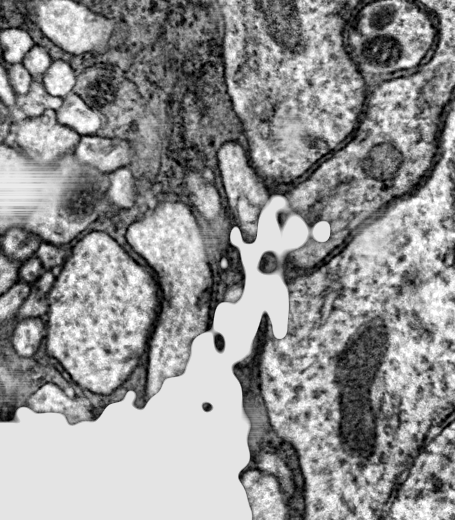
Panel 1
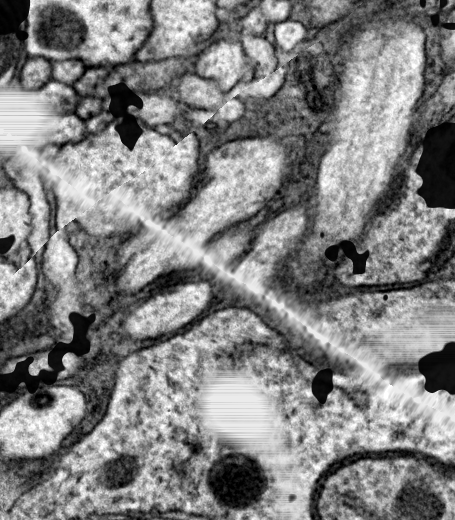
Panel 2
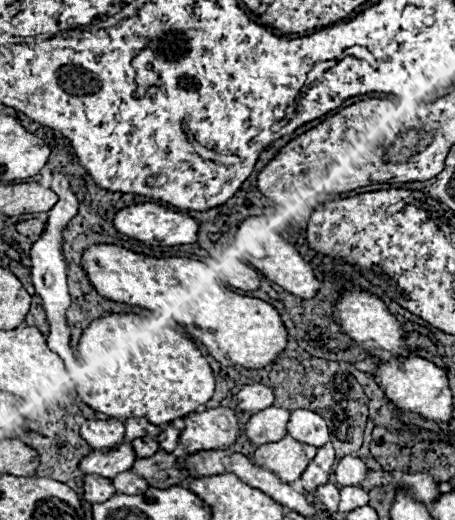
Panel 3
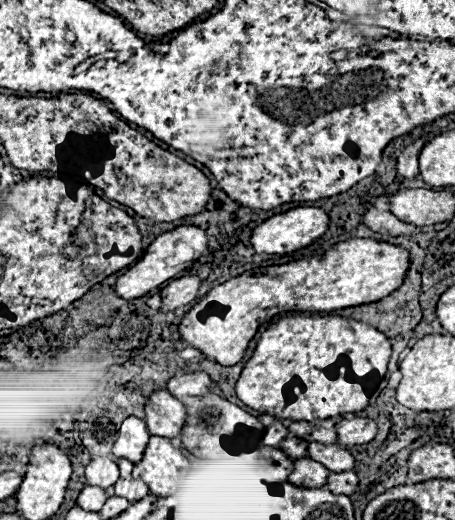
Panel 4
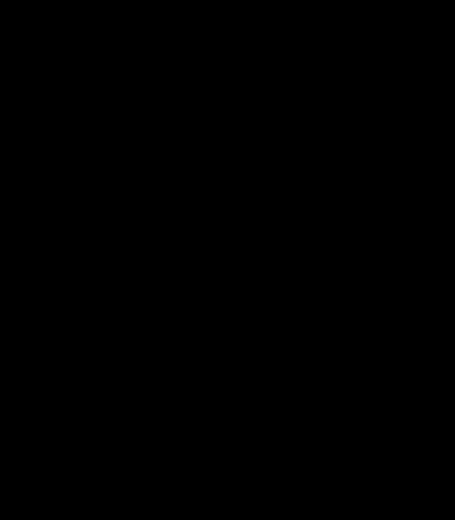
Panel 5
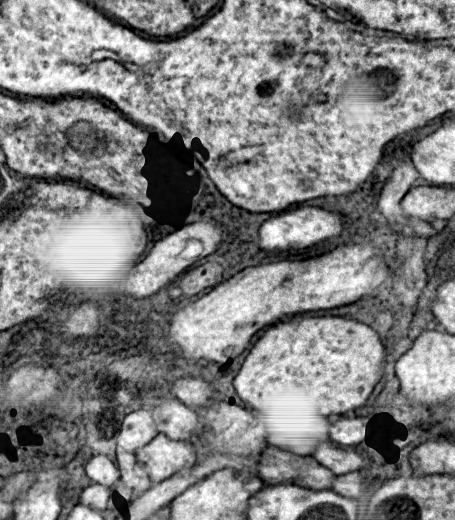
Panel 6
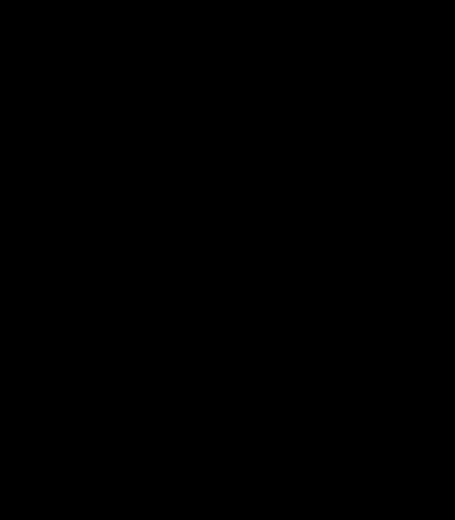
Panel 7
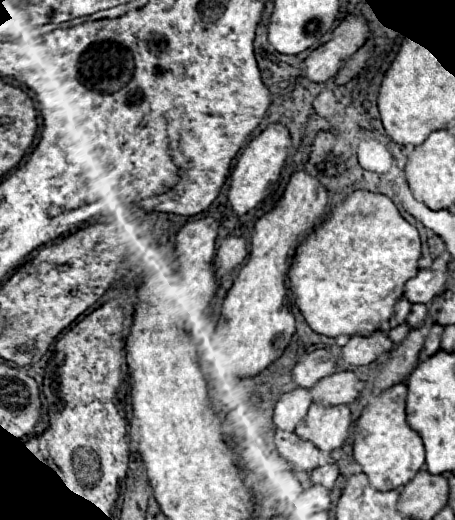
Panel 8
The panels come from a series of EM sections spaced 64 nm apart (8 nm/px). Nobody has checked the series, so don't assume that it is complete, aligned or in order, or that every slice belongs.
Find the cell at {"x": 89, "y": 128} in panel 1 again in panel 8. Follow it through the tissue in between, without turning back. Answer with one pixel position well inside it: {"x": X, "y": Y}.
{"x": 291, "y": 407}

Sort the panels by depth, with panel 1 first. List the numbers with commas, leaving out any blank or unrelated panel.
1, 4, 6, 3, 2, 8

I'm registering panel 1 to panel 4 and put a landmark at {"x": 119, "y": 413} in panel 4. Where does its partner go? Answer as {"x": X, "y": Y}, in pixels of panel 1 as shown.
{"x": 111, "y": 113}

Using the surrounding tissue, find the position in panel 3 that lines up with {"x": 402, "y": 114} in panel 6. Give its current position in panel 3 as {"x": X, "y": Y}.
{"x": 56, "y": 111}

